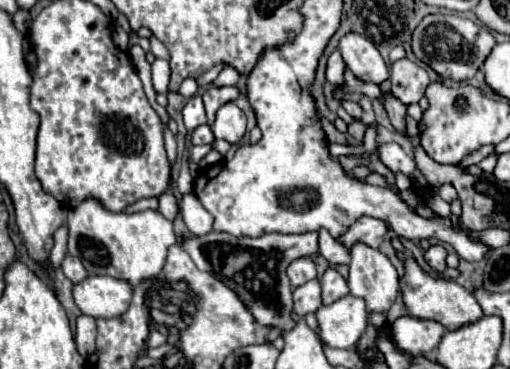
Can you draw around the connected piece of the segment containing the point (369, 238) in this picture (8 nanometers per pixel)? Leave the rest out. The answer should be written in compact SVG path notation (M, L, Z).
M361 217L357 219L343 235L337 237L337 241L347 249L351 251L353 245L357 243L363 243L367 247L373 247L377 249L385 237L387 229L385 229L385 223L381 219L371 219L371 217Z

